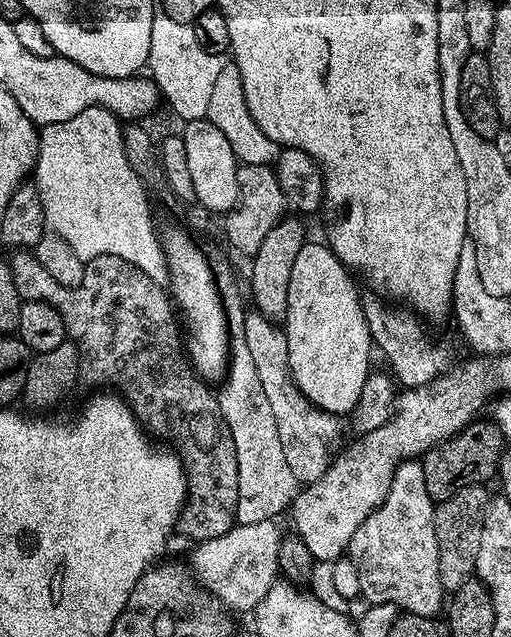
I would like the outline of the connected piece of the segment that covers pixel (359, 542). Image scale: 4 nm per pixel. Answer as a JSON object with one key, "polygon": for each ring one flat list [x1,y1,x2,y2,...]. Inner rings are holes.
{"polygon":[[417,459,404,460,394,472,392,486,382,505,350,539,348,559,360,574,361,599,367,605,395,604,417,618,434,618,444,608,440,558,436,550,436,502,424,486,424,470]]}

